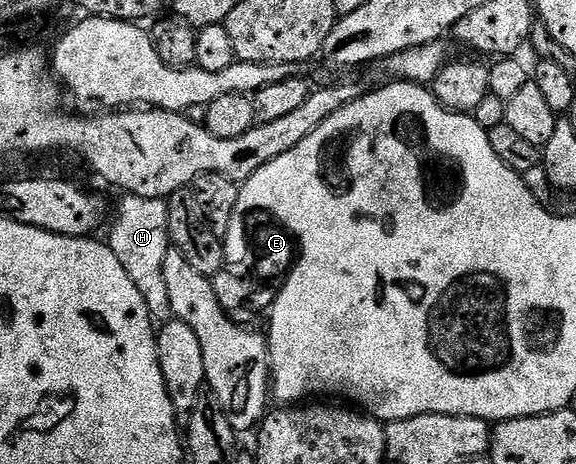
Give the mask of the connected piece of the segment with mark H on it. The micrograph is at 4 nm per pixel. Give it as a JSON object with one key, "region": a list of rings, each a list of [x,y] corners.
{"region":[[[125,194],[118,204],[117,219],[109,230],[107,244],[119,256],[119,264],[139,288],[154,323],[164,324],[173,318],[171,299],[167,297],[167,284],[163,281],[163,260],[171,248],[169,241],[169,204],[164,198],[144,198]]]}

